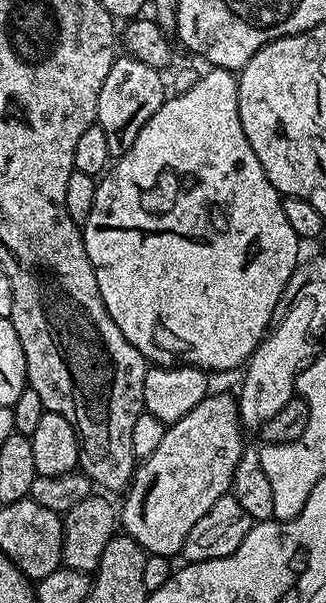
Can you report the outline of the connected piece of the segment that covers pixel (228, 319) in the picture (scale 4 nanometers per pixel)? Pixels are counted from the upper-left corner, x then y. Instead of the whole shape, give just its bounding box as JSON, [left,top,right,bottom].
[82,68,302,372]

